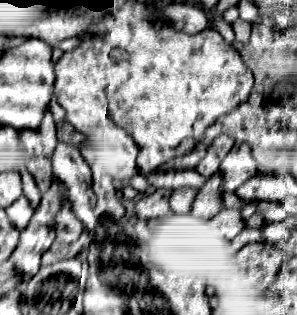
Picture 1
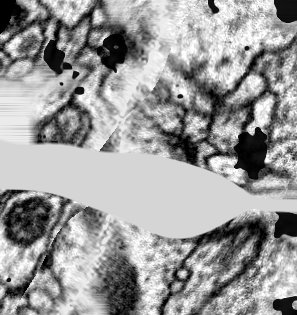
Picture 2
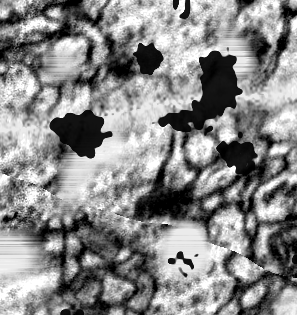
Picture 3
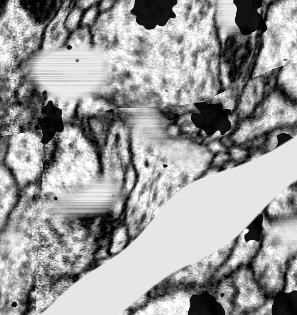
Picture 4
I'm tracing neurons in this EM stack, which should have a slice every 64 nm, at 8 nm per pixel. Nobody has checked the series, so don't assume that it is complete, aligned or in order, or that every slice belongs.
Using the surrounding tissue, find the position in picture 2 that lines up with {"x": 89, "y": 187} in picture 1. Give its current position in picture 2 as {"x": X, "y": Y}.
{"x": 106, "y": 80}

